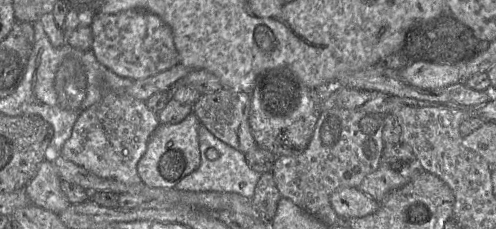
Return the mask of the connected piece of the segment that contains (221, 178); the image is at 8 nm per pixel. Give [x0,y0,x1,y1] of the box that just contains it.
[175,124,261,199]

